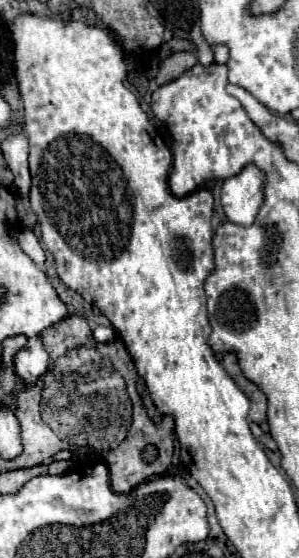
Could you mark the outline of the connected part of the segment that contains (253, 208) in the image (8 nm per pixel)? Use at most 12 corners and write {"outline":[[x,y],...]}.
{"outline":[[253,163],[225,179],[227,219],[251,225],[263,205],[265,173]]}

